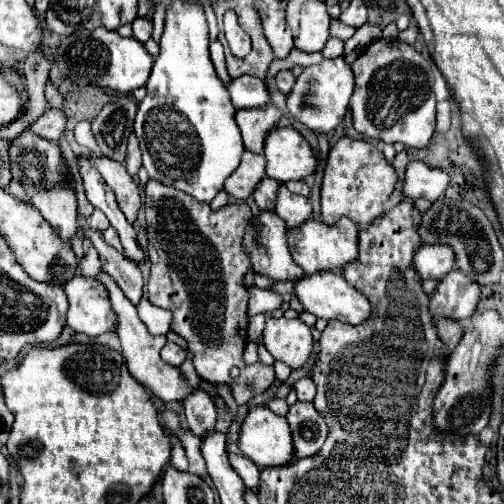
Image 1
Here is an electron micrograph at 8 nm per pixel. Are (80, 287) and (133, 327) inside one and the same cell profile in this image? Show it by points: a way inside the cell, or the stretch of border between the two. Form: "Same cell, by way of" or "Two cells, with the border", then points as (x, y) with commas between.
Two cells, with the border (97, 279), (100, 283), (104, 284), (104, 287), (107, 287), (112, 309), (116, 312), (116, 332)

